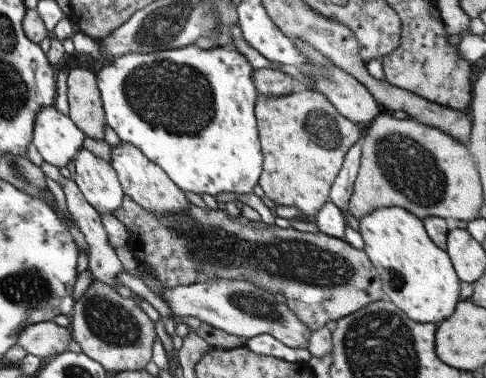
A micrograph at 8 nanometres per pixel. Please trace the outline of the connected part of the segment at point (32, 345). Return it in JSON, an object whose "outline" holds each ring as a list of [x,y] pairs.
{"outline":[[[42,321],[24,327],[18,335],[18,345],[24,347],[26,353],[36,355],[42,361],[48,361],[64,353],[72,339],[74,337],[68,327],[60,327],[54,321]]]}

